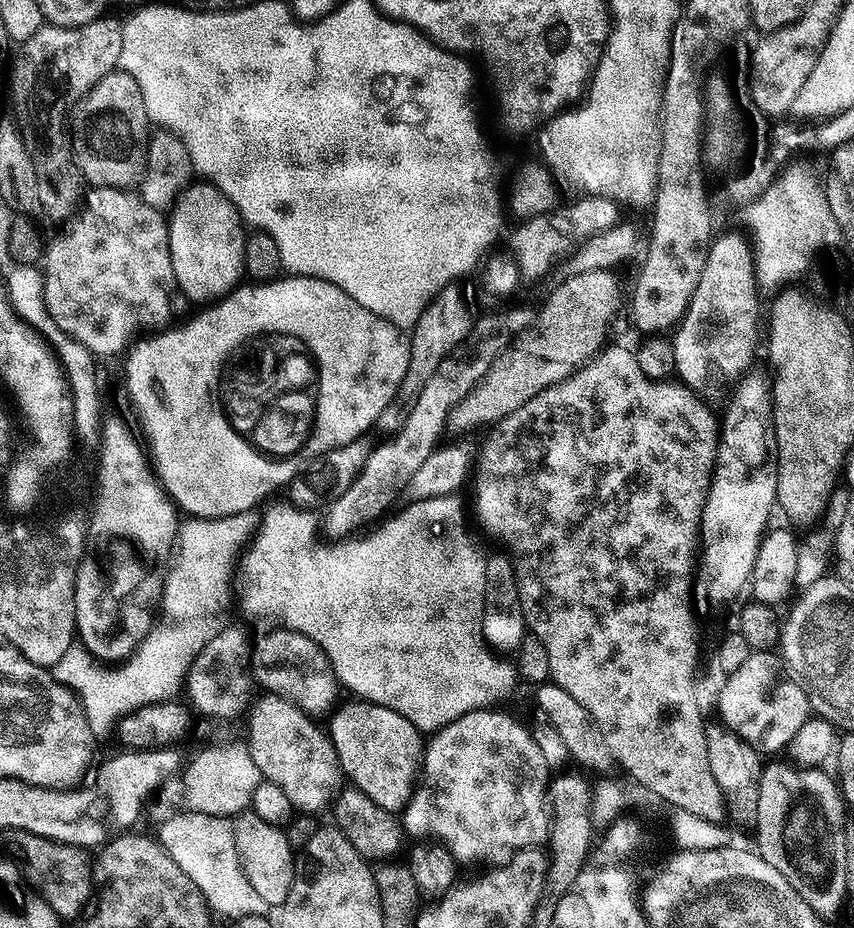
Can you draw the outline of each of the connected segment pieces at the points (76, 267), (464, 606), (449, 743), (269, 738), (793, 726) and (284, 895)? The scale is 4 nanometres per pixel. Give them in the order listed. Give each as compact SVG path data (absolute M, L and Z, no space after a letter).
M89 187L78 211L61 228L64 229L53 240L51 237L50 243L47 245L44 253L42 261L42 295L44 298L44 309L48 312L49 318L67 336L74 338L82 346L86 346L86 350L90 350L93 356L103 358L103 356L112 356L119 350L120 340L129 339L128 341L131 341L141 330L160 330L171 321L168 319L172 316L174 277L172 274L170 246L168 245L168 222L165 213L161 209L150 206L139 194L127 188Z
M455 494L413 500L408 504L409 508L402 509L397 516L389 515L381 519L367 533L368 537L360 534L355 538L336 538L331 541L333 544L320 540L319 534L316 533L314 513L307 512L304 508L295 508L292 504L276 504L261 518L260 524L258 520L254 535L238 556L238 563L234 568L234 596L238 601L238 608L240 604L241 610L248 616L265 616L268 620L276 620L272 622L277 625L310 638L310 642L314 642L324 651L324 657L332 668L332 675L343 687L345 684L352 691L353 697L366 700L369 704L381 704L390 710L404 708L404 712L408 712L408 700L404 700L404 692L408 692L408 680L412 680L412 688L416 688L416 680L512 680L512 671L517 669L515 663L493 651L483 636L486 552L476 545L476 540L468 529L464 504L459 498L460 496Z
M493 707L462 714L438 729L429 739L432 740L429 744L427 741L422 752L422 779L402 813L402 828L409 837L431 838L442 843L460 862L503 857L547 841L552 824L548 800L548 756L543 746L532 737L531 730L504 711Z
M260 694L251 701L246 712L246 743L254 766L263 779L274 782L290 798L293 809L304 814L320 814L331 805L342 784L338 754L327 731L315 724L313 717L284 696Z
M752 651L725 680L720 688L719 719L761 754L785 751L810 718L806 694L787 676L783 659L775 651Z
M251 810L235 817L232 827L235 830L235 848L238 860L243 866L244 876L251 884L252 892L261 895L262 904L283 907L288 901L290 890L297 879L295 849L289 844L287 833L278 827L264 822Z

